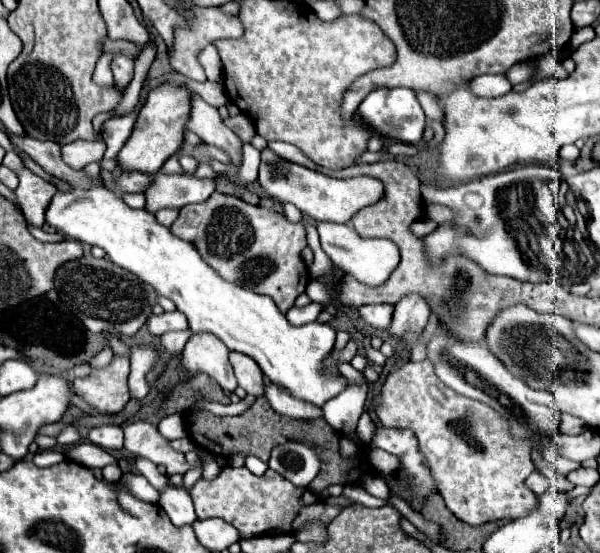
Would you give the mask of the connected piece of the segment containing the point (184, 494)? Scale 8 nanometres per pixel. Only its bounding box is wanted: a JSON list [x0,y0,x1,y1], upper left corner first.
[157,484,197,526]

